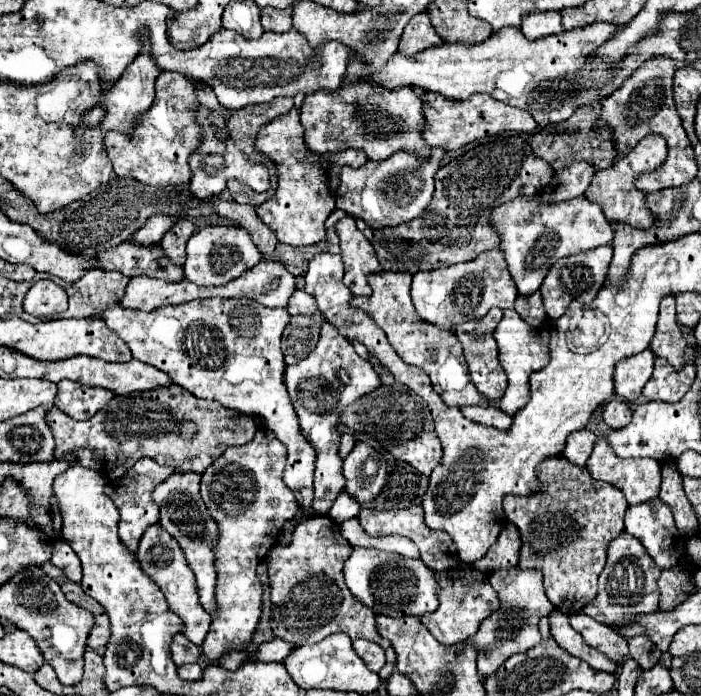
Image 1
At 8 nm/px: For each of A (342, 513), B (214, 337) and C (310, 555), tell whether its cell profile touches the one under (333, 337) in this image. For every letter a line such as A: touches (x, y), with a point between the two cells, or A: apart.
A: touches (333, 501)
B: touches (303, 434)
C: touches (320, 514)

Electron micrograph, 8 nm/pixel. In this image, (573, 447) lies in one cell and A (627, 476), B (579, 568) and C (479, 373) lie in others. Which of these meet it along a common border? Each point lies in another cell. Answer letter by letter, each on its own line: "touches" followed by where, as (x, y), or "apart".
A: touches (591, 451)
B: touches (572, 462)
C: apart

